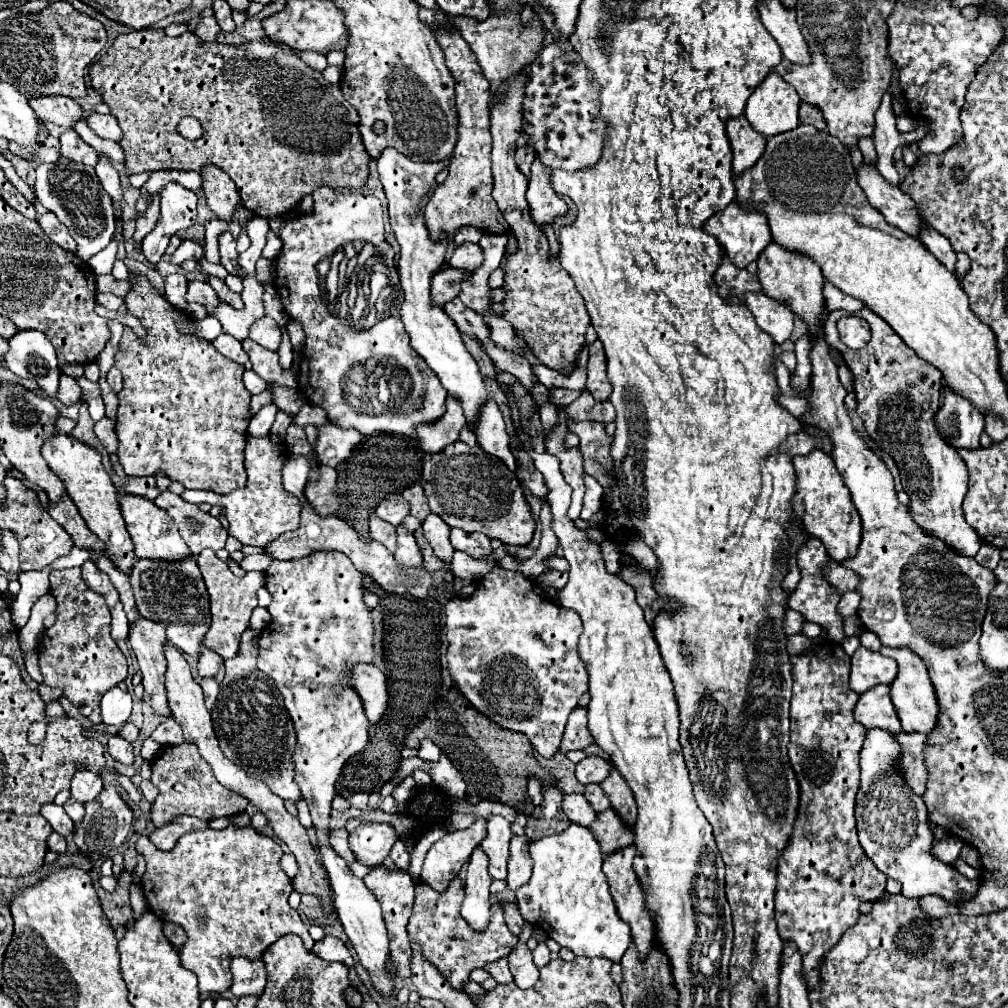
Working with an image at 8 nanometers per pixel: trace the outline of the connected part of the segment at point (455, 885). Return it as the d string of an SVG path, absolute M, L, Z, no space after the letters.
M456 876L444 892L436 892L424 882L416 884L416 900L412 908L412 916L408 922L408 938L412 944L422 948L424 958L438 968L438 972L450 982L456 992L464 992L466 982L470 980L470 972L474 968L484 968L496 962L502 956L508 956L516 946L518 936L512 934L504 922L504 904L494 902L490 906L490 922L486 930L476 932L470 924L460 916L460 906L464 900L462 880Z

